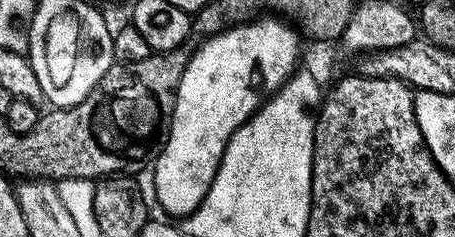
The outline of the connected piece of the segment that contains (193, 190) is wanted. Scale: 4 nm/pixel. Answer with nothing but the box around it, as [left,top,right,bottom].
[150,17,301,217]

